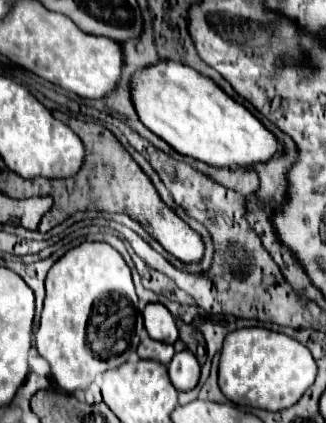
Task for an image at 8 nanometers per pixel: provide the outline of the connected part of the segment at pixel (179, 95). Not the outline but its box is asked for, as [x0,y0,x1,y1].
[130,61,282,167]

